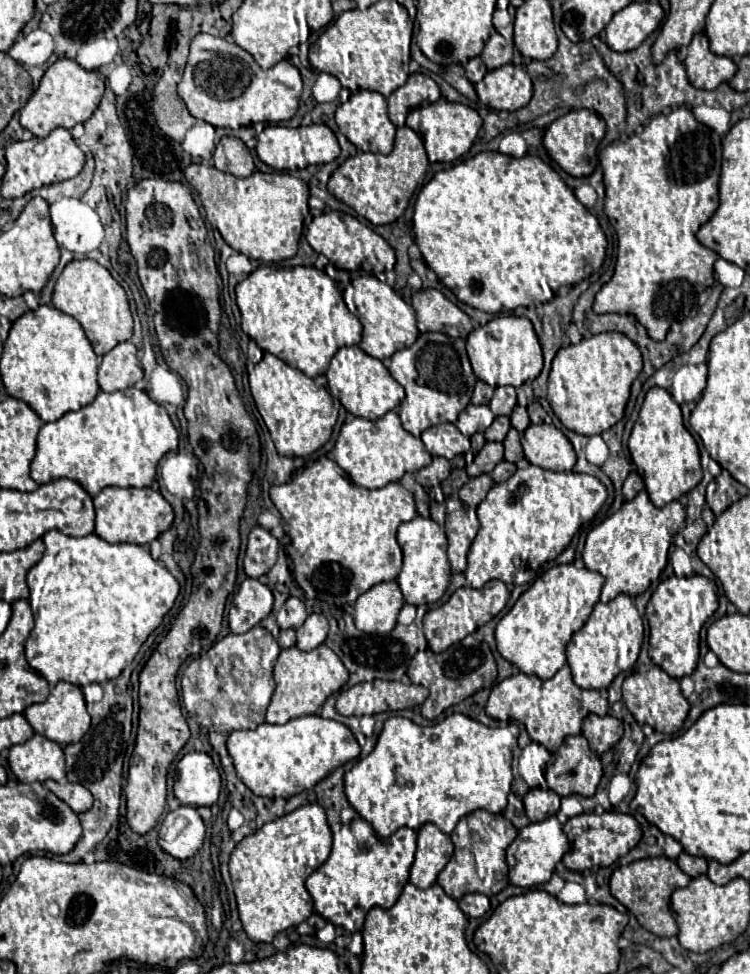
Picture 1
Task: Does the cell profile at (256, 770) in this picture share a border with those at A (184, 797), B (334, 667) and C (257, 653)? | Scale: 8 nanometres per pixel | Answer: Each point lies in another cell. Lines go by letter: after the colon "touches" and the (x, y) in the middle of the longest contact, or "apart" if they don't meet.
A: apart
B: touches (291, 718)
C: touches (246, 729)

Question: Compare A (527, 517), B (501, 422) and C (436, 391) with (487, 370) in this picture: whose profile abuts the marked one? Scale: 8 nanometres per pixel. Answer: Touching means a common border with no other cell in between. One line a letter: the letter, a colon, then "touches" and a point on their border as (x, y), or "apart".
A: apart
B: apart
C: touches (469, 360)

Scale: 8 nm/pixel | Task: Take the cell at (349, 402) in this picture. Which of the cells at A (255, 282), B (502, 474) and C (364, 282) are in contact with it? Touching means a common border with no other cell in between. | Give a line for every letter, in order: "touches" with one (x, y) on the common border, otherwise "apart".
A: touches (336, 352)
B: apart
C: touches (371, 354)

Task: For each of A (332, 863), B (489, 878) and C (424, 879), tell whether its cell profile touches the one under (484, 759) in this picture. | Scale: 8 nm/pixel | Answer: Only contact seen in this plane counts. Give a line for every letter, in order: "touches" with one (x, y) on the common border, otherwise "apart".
A: touches (387, 836)
B: touches (472, 812)
C: touches (436, 826)

